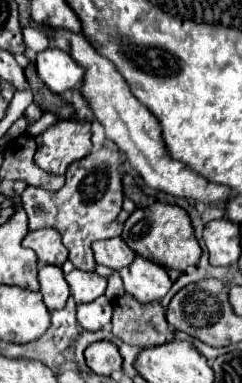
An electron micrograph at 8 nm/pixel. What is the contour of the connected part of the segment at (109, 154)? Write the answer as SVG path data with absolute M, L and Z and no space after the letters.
M106 145L100 151L90 153L66 171L66 185L60 191L42 191L38 187L26 187L22 191L22 205L30 219L30 231L52 227L62 235L64 247L70 251L70 261L76 269L94 271L96 261L92 253L92 243L100 239L110 239L122 233L122 225L116 223L122 211L122 179L120 179L122 155L116 147Z

